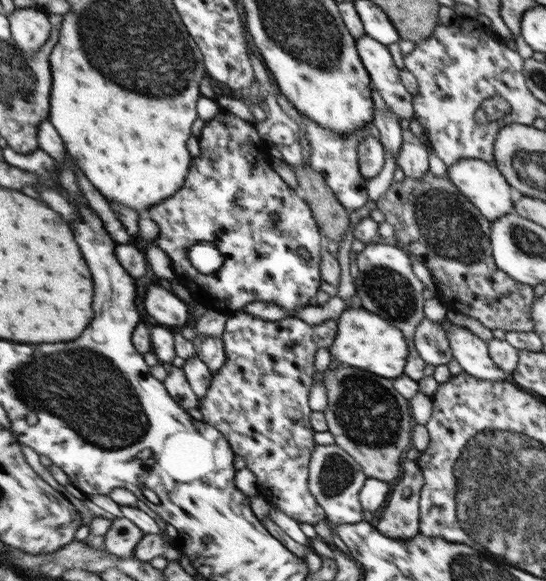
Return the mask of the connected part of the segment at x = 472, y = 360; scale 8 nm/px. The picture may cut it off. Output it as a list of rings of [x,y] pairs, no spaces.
[[[448,319],[442,320],[441,326],[449,339],[452,358],[457,359],[465,373],[491,382],[511,380],[512,375],[493,361],[488,344],[471,330],[458,326]]]

